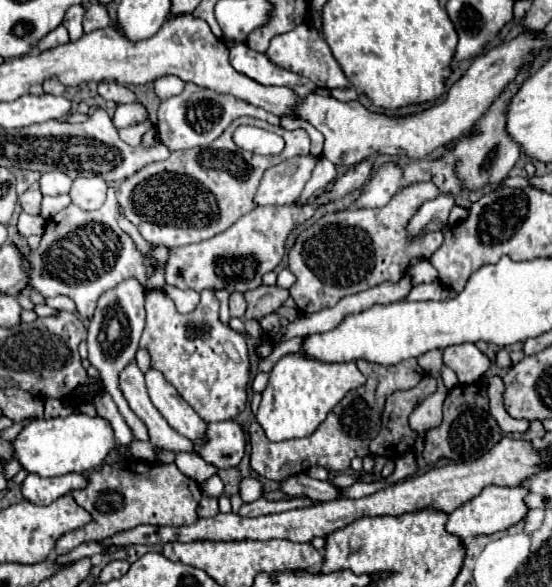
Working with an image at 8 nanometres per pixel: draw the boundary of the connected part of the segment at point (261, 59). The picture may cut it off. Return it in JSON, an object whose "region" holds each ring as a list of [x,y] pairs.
{"region":[[[227,42],[227,48],[231,50],[231,66],[261,84],[289,86],[301,98],[315,90],[315,84],[309,78],[297,76],[295,72],[289,72],[289,68],[277,68],[277,64],[273,64],[265,54],[253,52],[247,44]]]}

